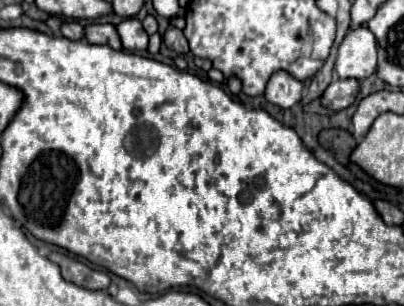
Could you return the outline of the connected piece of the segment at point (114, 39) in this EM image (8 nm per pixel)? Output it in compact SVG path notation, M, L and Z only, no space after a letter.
M89 24L85 28L85 38L91 44L107 44L113 50L121 50L121 38L113 24Z

